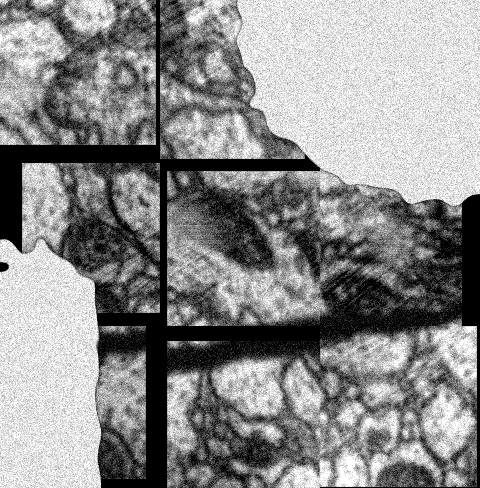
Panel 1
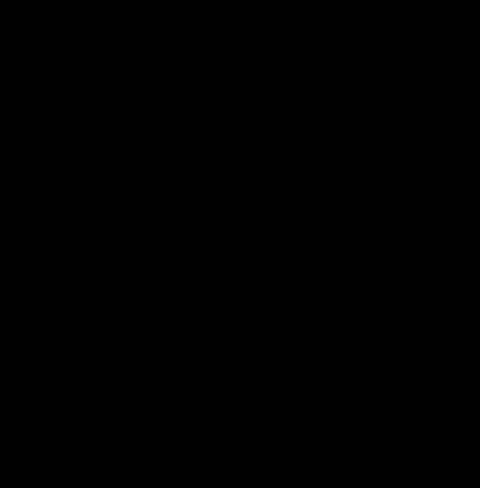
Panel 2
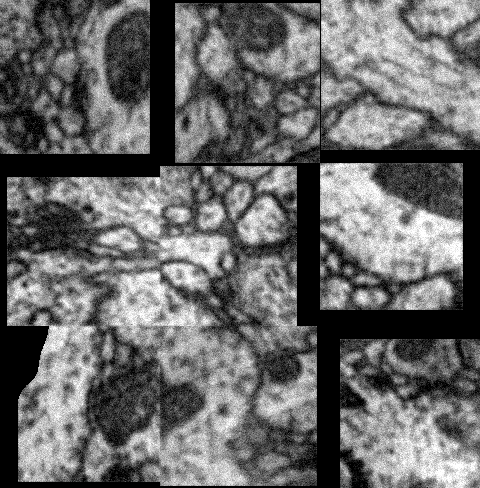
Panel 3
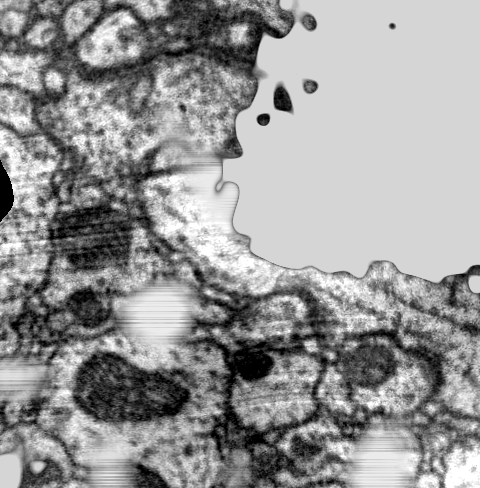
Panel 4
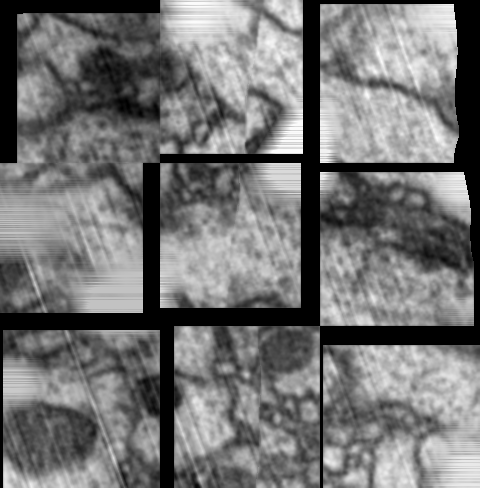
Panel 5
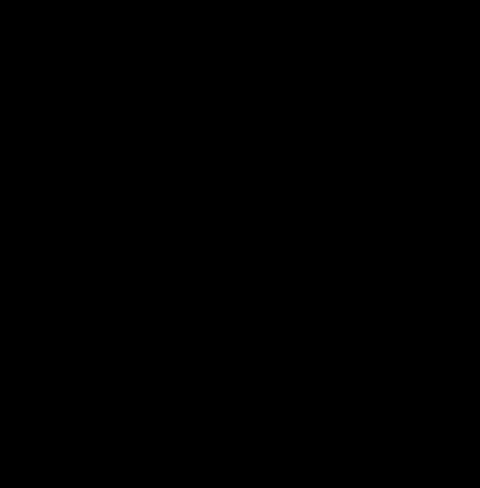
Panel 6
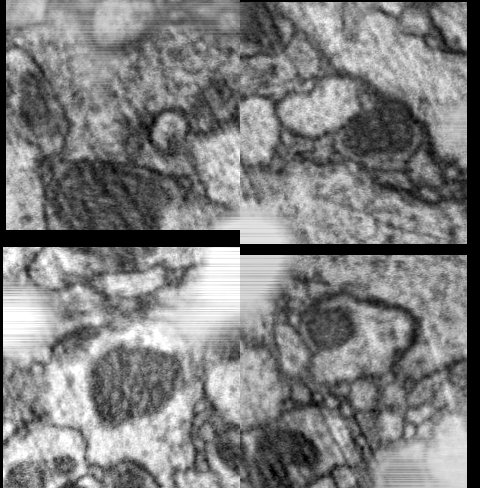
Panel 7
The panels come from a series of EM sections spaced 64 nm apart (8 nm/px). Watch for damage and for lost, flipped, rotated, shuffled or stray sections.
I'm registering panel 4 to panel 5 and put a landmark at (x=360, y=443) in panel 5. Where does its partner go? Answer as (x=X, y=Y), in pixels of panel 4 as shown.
(x=432, y=452)

